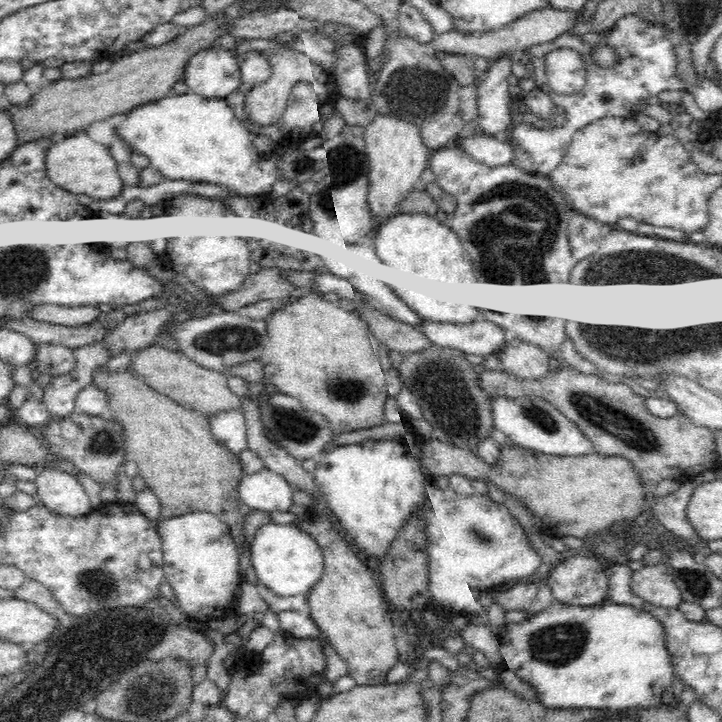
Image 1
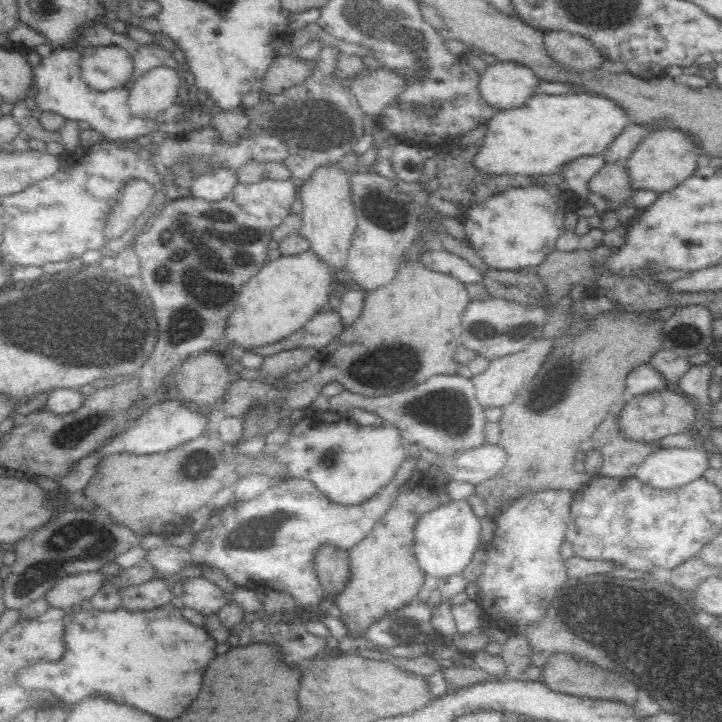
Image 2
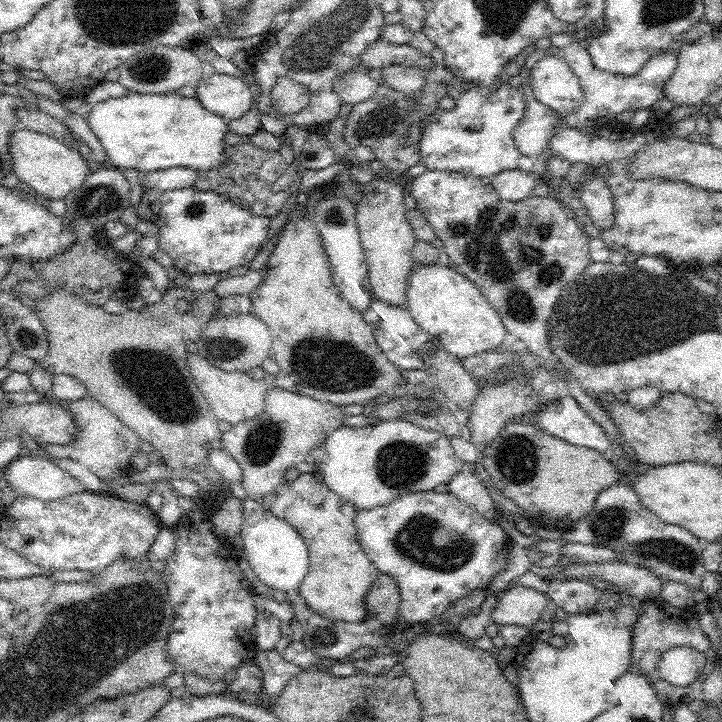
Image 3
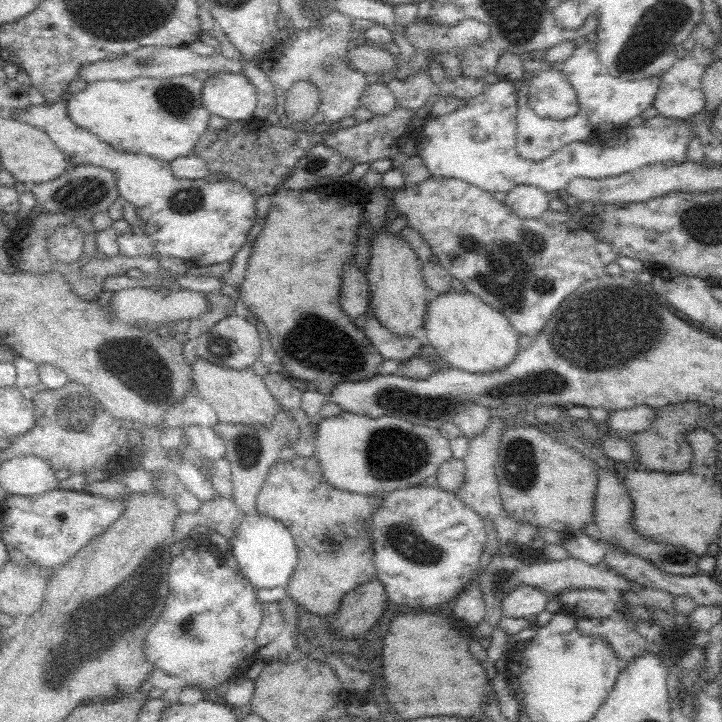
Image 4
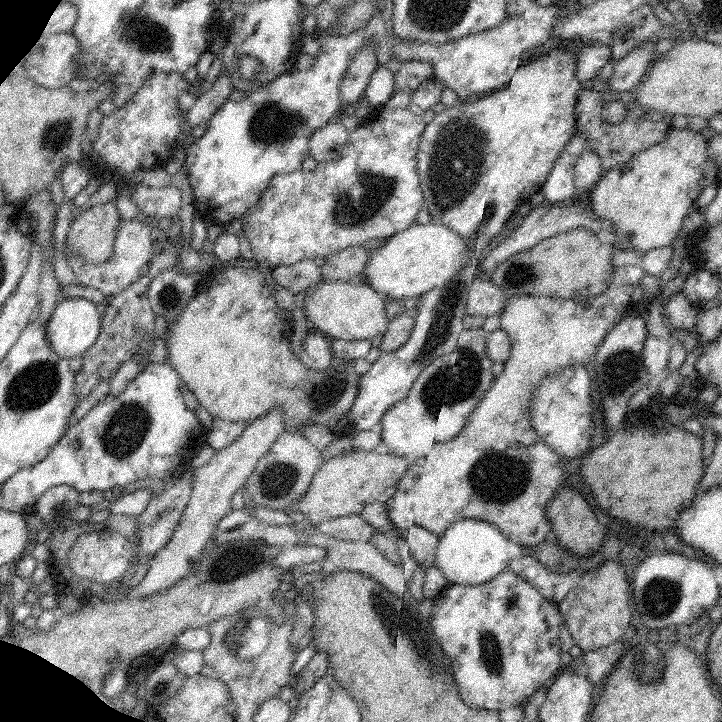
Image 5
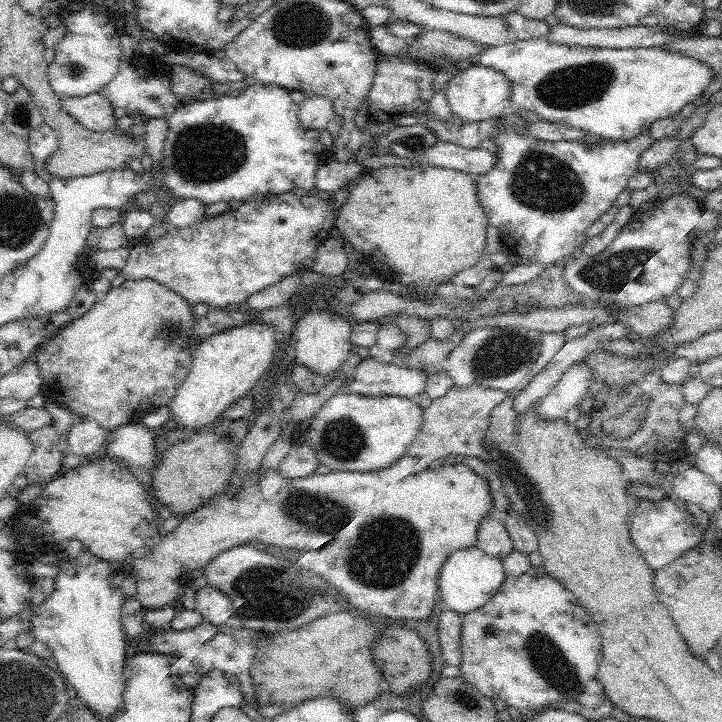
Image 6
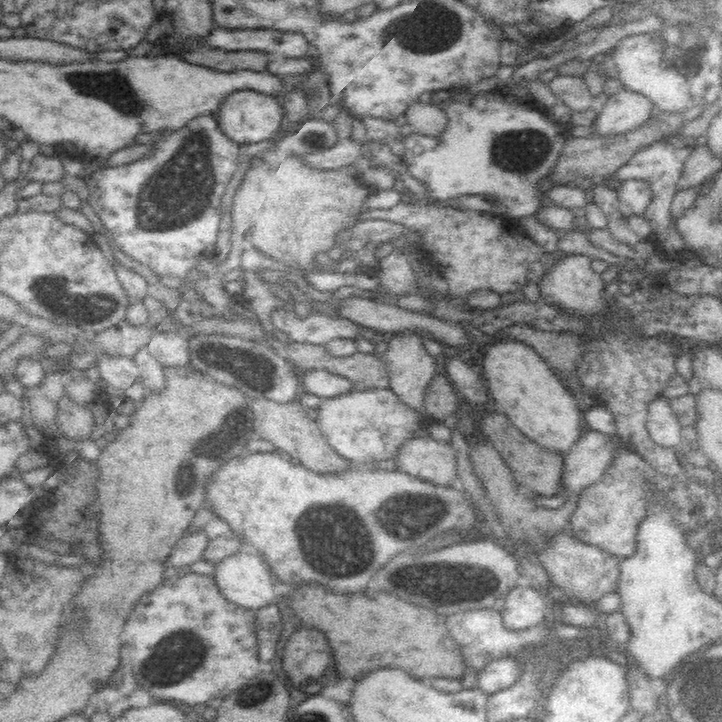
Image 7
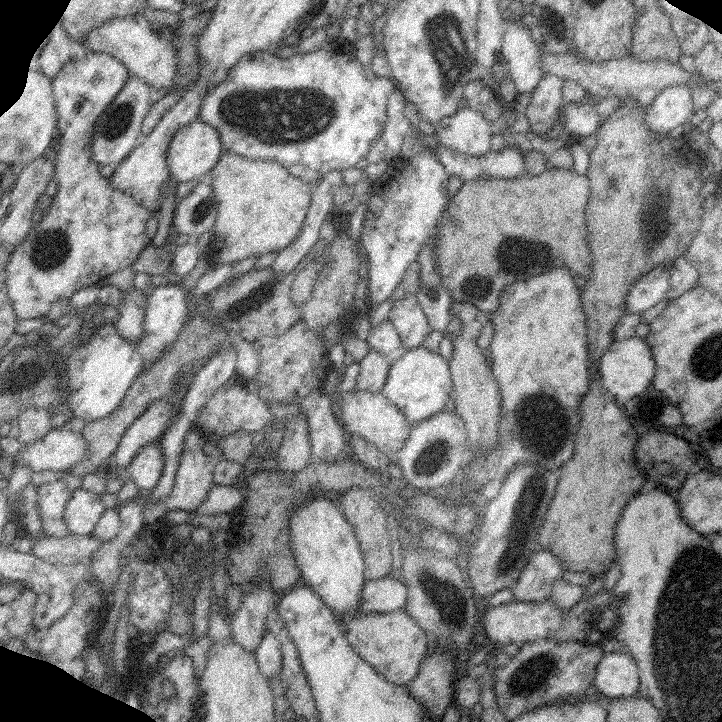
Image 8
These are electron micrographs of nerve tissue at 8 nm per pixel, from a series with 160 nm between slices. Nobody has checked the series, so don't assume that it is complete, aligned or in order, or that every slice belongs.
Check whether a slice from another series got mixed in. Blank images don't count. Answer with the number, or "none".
none

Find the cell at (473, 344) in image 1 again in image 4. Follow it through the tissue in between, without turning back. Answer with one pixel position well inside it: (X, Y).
(389, 345)

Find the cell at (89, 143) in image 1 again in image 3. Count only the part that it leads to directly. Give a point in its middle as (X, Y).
(51, 168)

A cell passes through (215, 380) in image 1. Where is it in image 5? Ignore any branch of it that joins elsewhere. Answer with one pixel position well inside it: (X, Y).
(345, 485)

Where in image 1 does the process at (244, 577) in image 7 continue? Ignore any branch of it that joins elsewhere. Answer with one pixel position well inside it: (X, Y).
(288, 563)

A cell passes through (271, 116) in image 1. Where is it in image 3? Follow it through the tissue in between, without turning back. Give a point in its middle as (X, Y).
(354, 88)

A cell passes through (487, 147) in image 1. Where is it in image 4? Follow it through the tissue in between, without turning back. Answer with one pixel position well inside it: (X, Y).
(527, 202)

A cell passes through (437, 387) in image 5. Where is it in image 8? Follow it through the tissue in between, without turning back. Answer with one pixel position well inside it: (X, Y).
(419, 383)

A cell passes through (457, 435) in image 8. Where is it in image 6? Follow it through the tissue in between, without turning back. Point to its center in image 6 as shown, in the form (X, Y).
(300, 461)

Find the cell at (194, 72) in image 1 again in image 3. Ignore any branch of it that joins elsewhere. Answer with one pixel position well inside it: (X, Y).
(229, 96)

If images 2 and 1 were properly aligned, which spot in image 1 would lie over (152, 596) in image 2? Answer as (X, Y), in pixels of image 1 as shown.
(563, 598)

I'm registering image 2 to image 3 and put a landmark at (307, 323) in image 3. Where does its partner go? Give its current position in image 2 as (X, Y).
(419, 315)

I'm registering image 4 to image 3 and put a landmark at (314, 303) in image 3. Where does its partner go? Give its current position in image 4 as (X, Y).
(309, 295)

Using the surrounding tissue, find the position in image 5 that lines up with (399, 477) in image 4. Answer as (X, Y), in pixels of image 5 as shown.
(480, 385)

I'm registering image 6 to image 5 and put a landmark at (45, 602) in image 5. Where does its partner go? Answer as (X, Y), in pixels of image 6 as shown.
(716, 228)

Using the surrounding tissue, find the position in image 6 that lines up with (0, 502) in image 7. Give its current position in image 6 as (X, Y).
(710, 495)

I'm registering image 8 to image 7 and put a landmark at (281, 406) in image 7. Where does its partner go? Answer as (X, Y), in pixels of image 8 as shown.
(447, 312)

